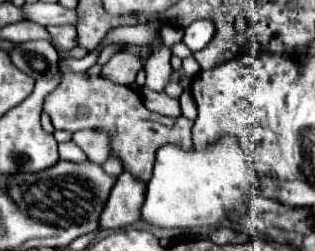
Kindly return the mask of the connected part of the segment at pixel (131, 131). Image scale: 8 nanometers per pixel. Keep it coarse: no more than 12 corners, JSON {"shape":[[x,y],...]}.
{"shape":[[64,74],[46,96],[56,130],[102,128],[124,170],[150,180],[156,150],[192,148],[192,120],[140,92]]}

